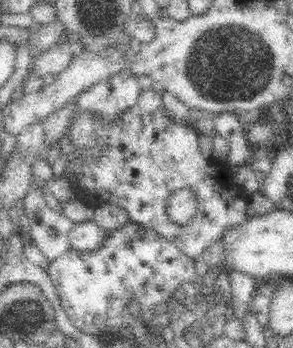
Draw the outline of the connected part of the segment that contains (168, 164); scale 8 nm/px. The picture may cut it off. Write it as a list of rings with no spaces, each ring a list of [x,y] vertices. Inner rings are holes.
[[[153,87],[150,89],[142,89],[138,95],[137,103],[133,105],[127,114],[124,115],[123,121],[121,121],[120,124],[109,128],[107,133],[105,133],[106,139],[109,139],[110,145],[112,145],[109,154],[105,154],[100,160],[93,162],[90,166],[85,166],[82,169],[82,172],[75,172],[72,176],[69,176],[69,174],[64,176],[68,178],[71,186],[78,190],[78,197],[80,197],[80,199],[84,199],[84,202],[89,207],[94,209],[95,207],[99,207],[101,205],[110,205],[111,207],[116,205],[123,206],[131,217],[131,221],[140,223],[147,228],[154,229],[159,235],[165,237],[165,239],[177,244],[181,248],[181,251],[184,251],[190,258],[196,260],[201,257],[204,249],[210,243],[217,242],[217,239],[221,237],[221,233],[223,233],[223,229],[225,229],[227,225],[231,225],[231,223],[241,223],[241,221],[248,219],[246,210],[248,208],[249,195],[245,193],[244,189],[240,185],[237,185],[232,181],[228,164],[224,162],[224,160],[221,160],[218,156],[205,155],[203,151],[201,151],[201,147],[199,147],[199,133],[197,133],[197,130],[193,130],[191,129],[191,126],[187,127],[187,125],[175,125],[173,118],[171,118],[169,114],[165,115],[165,108],[163,96],[159,92],[153,90]],[[185,189],[191,191],[191,194],[193,194],[196,209],[193,216],[189,220],[185,221],[185,223],[177,223],[176,221],[171,220],[171,218],[169,218],[169,214],[167,214],[167,207],[169,207],[168,201],[175,192]]]

